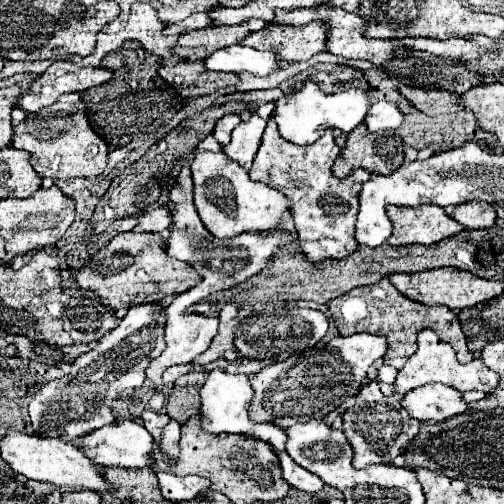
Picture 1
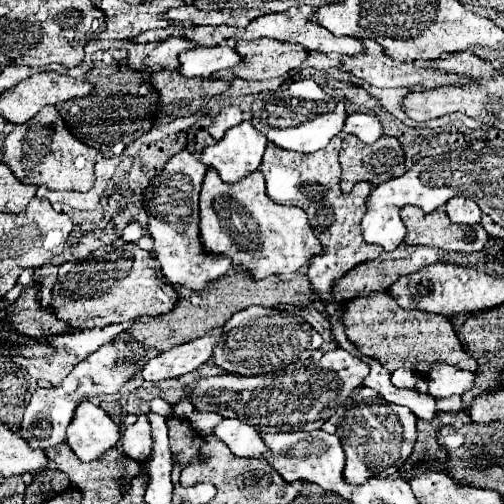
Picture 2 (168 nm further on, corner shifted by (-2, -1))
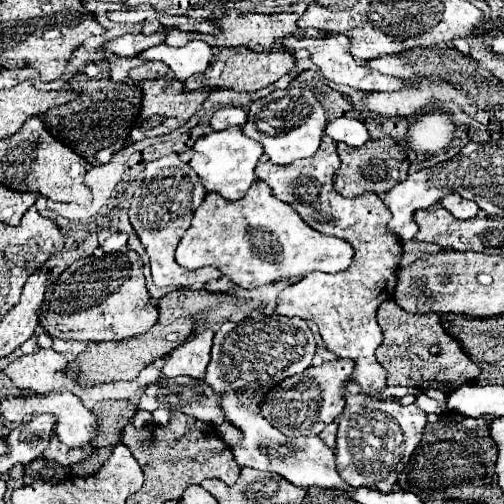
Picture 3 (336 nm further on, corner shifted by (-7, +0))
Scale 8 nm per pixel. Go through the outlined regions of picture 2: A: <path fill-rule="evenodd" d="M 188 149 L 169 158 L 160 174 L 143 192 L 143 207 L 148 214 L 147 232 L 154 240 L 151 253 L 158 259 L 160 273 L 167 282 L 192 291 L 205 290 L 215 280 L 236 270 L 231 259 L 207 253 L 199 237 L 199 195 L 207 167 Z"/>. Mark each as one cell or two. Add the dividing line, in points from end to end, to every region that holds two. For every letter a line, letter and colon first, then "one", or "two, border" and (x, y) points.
A: one

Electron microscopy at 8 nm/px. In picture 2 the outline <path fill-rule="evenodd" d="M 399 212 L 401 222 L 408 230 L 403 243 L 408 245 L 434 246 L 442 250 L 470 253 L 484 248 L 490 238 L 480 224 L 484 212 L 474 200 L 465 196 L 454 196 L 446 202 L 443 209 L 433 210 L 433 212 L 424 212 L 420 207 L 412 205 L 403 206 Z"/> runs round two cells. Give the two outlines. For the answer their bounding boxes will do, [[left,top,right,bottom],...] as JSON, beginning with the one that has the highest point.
[[445,196,484,225],[399,205,490,253]]

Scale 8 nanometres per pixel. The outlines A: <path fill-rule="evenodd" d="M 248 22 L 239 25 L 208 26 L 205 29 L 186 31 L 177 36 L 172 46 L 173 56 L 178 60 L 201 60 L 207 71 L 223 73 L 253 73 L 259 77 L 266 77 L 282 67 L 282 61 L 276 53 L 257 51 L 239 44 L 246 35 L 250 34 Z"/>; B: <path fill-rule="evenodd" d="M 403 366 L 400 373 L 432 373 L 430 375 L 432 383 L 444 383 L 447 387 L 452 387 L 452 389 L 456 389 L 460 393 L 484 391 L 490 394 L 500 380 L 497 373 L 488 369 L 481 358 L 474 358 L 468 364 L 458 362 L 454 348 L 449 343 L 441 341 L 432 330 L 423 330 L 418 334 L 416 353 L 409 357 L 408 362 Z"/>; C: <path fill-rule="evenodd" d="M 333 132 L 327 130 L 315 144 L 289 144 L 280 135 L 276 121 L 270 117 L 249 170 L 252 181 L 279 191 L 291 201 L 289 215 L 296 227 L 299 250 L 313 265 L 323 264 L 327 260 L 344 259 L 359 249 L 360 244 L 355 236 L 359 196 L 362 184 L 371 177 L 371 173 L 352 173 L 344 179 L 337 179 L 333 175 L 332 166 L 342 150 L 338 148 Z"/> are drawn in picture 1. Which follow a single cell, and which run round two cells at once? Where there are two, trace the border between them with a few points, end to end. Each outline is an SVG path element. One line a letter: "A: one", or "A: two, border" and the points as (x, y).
A: two, border (238, 44), (232, 43), (218, 48), (214, 52), (210, 52), (202, 61)
B: one
C: one

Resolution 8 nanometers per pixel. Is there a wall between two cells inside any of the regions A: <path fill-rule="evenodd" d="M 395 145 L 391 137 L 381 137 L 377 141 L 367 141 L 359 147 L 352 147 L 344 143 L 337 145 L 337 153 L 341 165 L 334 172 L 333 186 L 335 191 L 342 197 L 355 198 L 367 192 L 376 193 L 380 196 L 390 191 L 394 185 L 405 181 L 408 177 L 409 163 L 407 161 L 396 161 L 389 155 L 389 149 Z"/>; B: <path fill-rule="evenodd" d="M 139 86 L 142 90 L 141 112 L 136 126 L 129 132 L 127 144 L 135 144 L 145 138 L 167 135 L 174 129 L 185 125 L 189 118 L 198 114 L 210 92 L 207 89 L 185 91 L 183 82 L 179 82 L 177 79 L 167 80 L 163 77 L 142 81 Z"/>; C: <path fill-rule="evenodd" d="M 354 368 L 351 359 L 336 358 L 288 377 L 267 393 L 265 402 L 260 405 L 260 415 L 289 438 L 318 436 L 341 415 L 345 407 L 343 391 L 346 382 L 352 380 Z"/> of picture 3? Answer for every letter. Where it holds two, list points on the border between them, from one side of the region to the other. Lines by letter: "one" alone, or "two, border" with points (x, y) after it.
A: one
B: one
C: one

